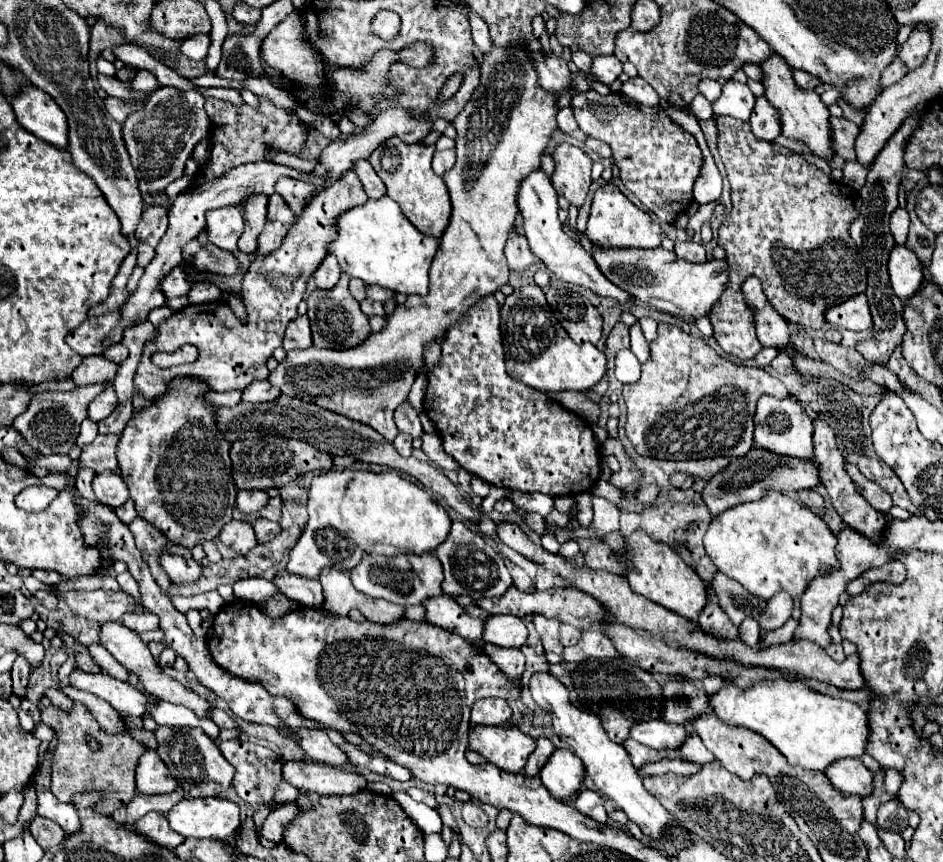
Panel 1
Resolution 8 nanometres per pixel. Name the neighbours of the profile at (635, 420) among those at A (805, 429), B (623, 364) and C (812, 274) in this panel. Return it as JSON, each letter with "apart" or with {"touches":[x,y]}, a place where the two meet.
{"A":{"touches":[755,411]},"B":{"touches":[638,378]},"C":{"touches":[736,359]}}

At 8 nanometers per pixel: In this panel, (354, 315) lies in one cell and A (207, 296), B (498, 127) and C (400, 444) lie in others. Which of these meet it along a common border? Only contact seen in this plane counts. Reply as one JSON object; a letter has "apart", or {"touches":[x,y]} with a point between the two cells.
{"A":"apart","B":{"touches":[341,349]},"C":"apart"}

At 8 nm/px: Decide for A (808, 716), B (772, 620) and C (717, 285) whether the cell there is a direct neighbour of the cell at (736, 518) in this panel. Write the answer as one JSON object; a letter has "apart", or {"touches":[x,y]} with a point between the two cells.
{"A":"apart","B":{"touches":[779,591]},"C":"apart"}

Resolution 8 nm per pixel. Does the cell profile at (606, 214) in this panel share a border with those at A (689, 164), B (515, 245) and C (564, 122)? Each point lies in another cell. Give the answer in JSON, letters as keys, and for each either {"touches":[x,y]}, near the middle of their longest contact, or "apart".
{"A":{"touches":[653,215]},"B":"apart","C":"apart"}

